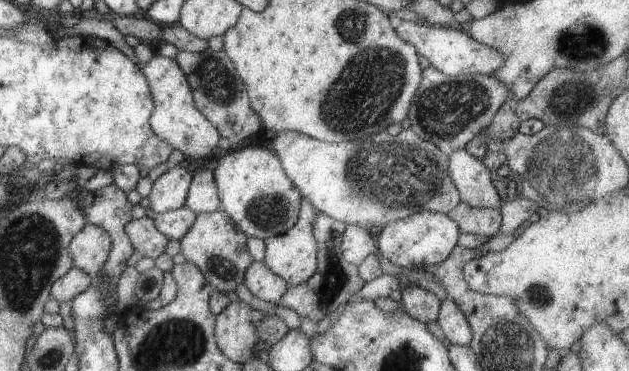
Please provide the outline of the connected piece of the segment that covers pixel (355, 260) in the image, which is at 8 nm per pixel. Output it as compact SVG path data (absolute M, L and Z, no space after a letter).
M348 224L342 234L341 252L343 261L358 267L360 262L374 252L374 240L358 224Z

